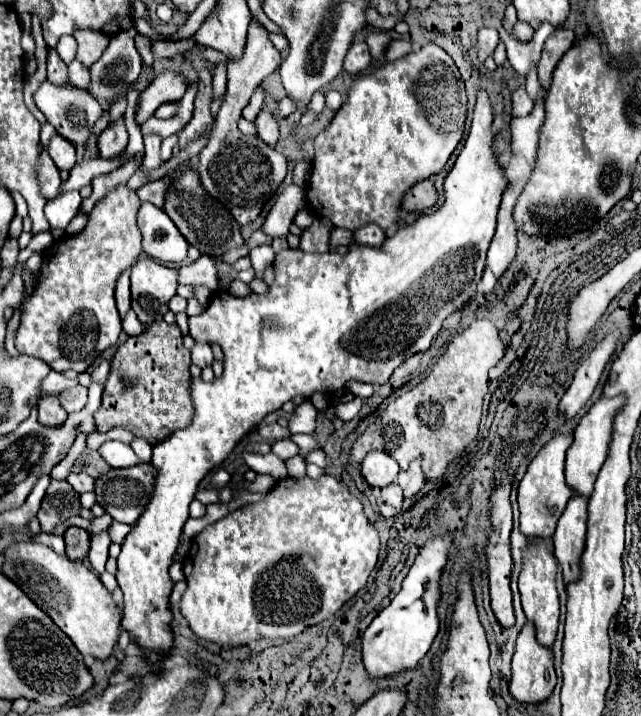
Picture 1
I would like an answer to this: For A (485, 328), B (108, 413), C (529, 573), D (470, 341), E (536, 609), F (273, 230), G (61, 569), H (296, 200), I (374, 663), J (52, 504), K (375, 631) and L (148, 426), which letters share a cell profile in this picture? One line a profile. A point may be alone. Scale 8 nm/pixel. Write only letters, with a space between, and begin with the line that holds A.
A D
B L
C E
F H
G
I K
J

